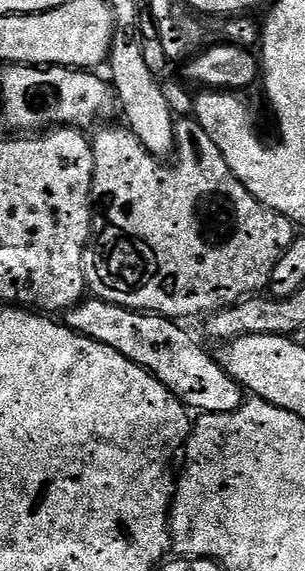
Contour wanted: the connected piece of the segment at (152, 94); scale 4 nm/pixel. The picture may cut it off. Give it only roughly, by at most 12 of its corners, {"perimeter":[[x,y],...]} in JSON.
{"perimeter":[[139,34],[112,40],[119,110],[151,155],[176,150],[177,120]]}

